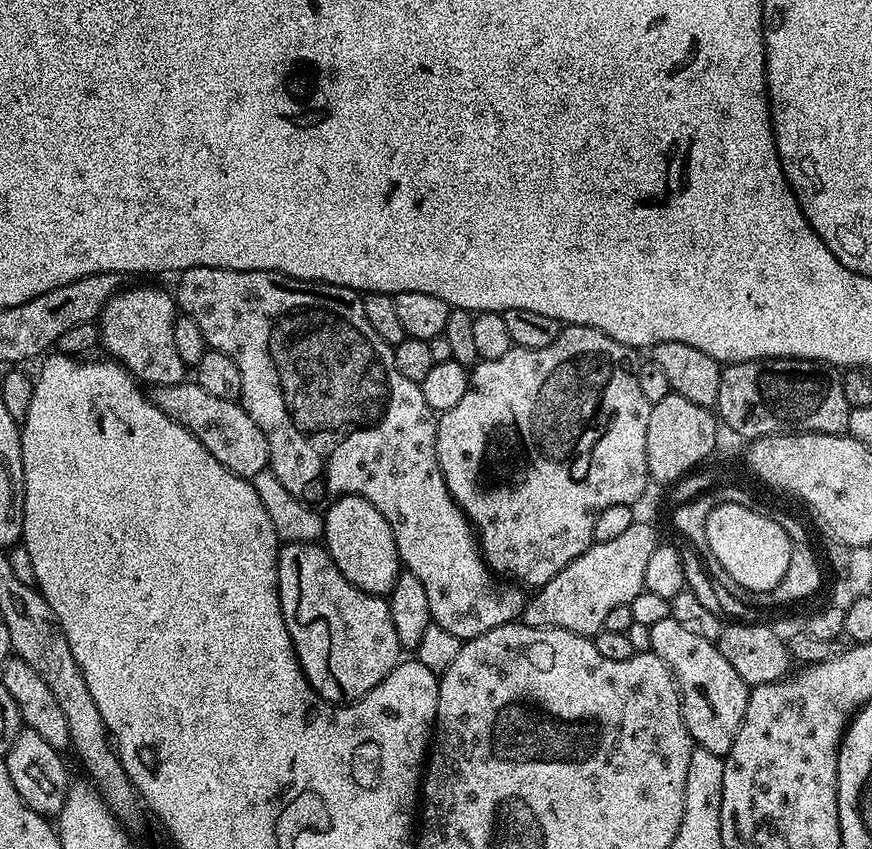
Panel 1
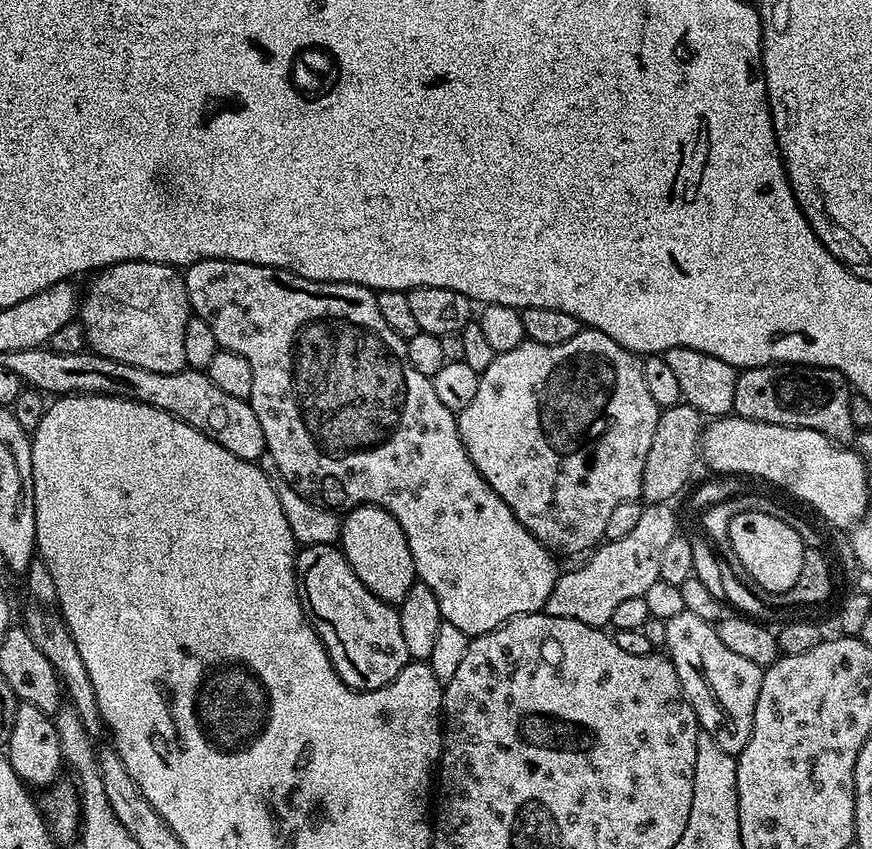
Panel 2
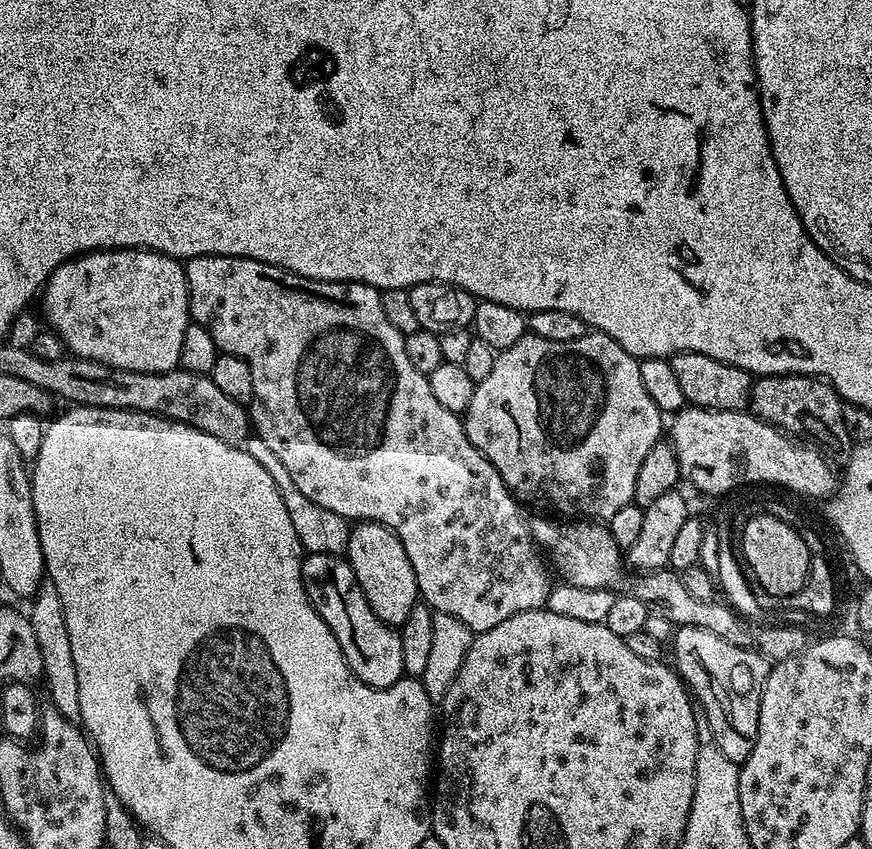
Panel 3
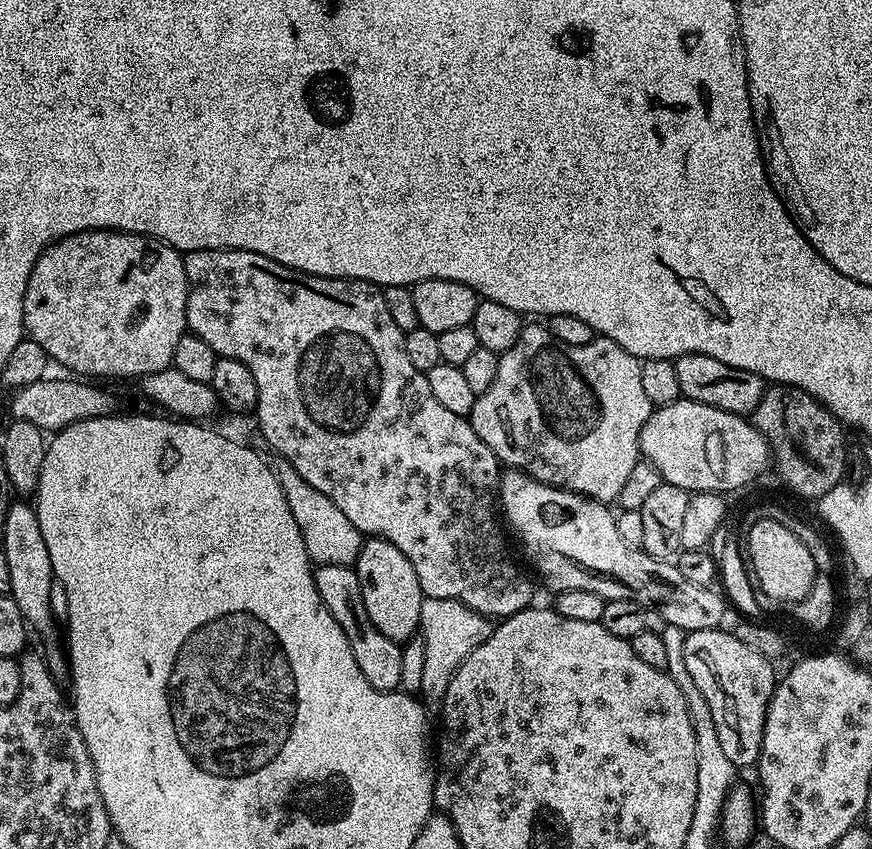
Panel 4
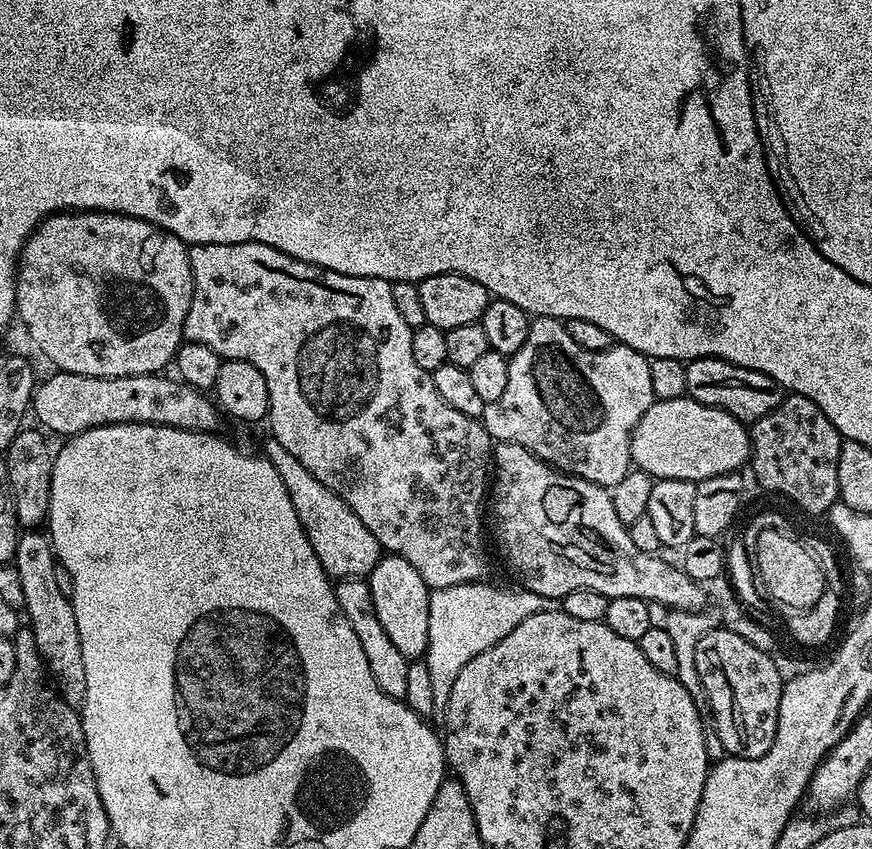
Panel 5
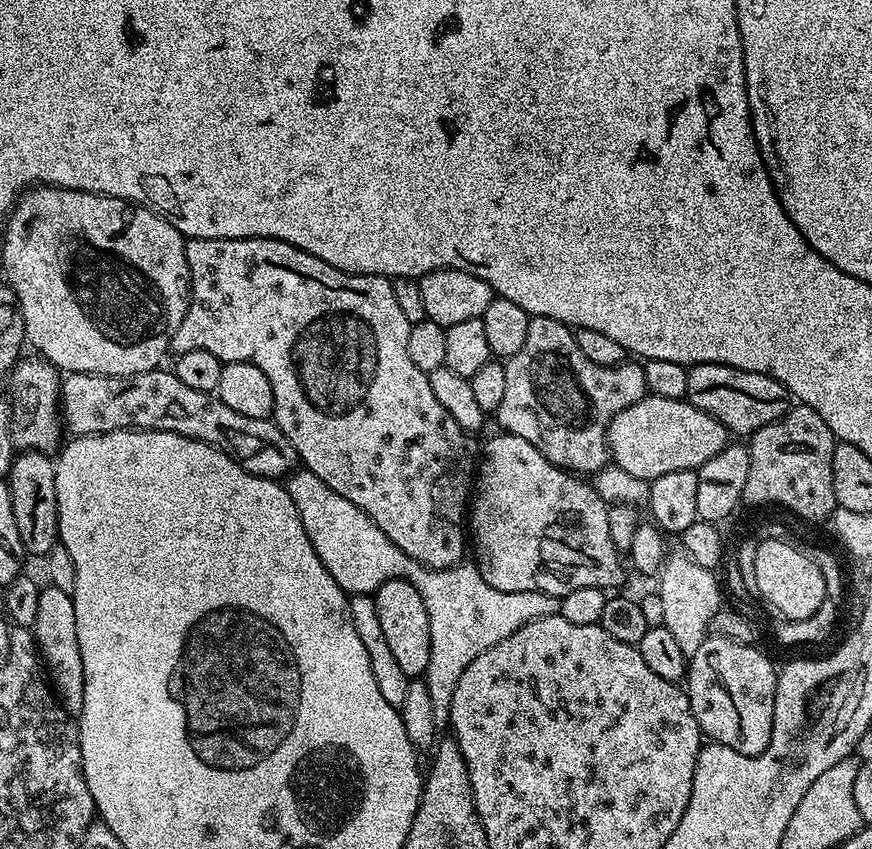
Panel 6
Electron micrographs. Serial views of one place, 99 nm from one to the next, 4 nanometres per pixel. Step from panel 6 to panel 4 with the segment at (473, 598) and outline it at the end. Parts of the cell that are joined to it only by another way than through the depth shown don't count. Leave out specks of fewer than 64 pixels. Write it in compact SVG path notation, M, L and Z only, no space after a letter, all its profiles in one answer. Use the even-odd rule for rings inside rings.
M273 455L270 463L272 473L282 486L282 494L286 494L290 514L294 514L294 522L298 522L298 530L302 530L302 542L306 542L308 557L320 566L355 565L364 546L365 537L354 526L354 522L350 522L350 518L346 518L346 514L342 514L342 510L338 510L338 506L334 506L330 498L326 498L326 494L322 494L306 478L302 478L302 474L298 474L298 470L294 470L294 466L286 458ZM425 599L419 627L426 650L426 666L422 668L421 691L423 703L429 709L439 709L443 705L446 686L450 686L462 662L466 662L470 653L478 646L482 646L482 642L486 642L493 629L489 617L483 616L470 605L463 604L461 600Z

